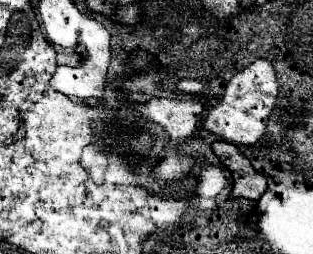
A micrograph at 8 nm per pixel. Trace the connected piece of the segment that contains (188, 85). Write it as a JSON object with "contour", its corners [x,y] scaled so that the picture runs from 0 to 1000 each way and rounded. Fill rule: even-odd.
{"contour":[[[585,307],[559,331],[565,354],[591,362],[591,370],[642,370],[649,362],[649,331],[629,323],[629,315],[610,315],[610,307]]]}

